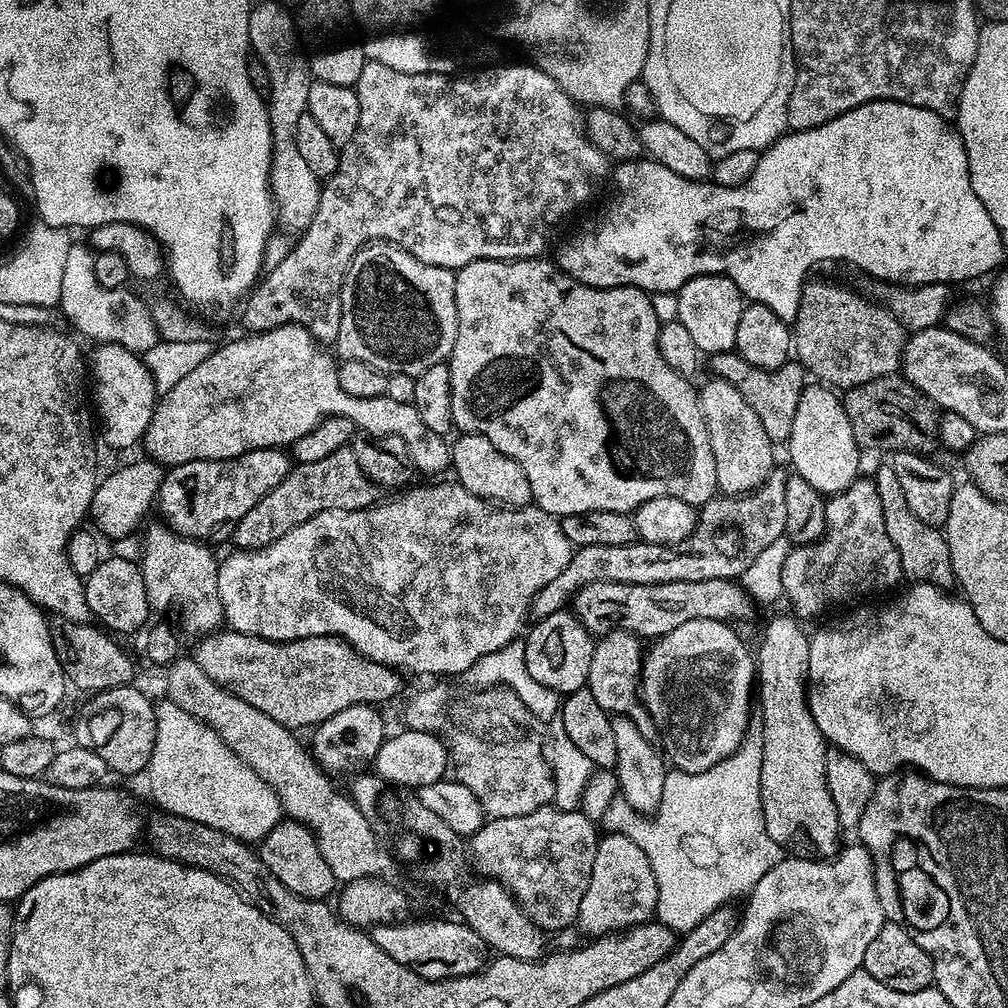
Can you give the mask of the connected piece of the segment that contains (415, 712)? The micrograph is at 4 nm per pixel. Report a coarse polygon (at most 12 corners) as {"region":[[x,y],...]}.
{"region":[[424,688],[404,720],[442,733],[485,817],[555,798],[545,725],[512,688]]}

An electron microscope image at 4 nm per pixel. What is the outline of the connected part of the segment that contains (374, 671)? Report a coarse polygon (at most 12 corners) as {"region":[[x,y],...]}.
{"region":[[338,636],[197,639],[209,678],[274,722],[311,729],[384,706],[397,669]]}

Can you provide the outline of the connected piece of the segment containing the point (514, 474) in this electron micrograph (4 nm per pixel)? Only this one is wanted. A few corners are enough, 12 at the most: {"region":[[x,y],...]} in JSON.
{"region":[[490,438],[451,441],[467,492],[501,506],[532,504],[522,466]]}

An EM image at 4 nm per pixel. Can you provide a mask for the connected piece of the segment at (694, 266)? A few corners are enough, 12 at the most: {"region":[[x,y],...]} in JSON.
{"region":[[875,100],[736,188],[617,163],[591,288],[729,276],[796,318],[812,264],[951,285],[1006,241],[959,132]]}

